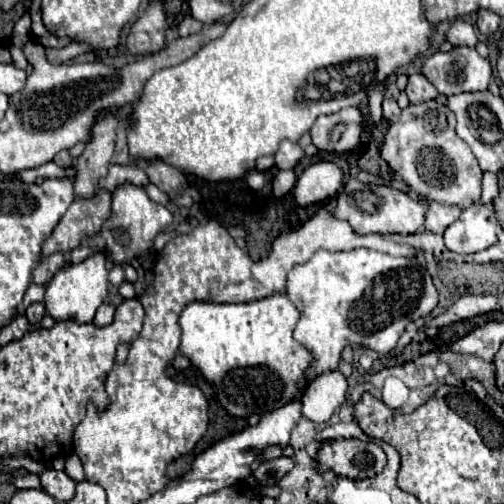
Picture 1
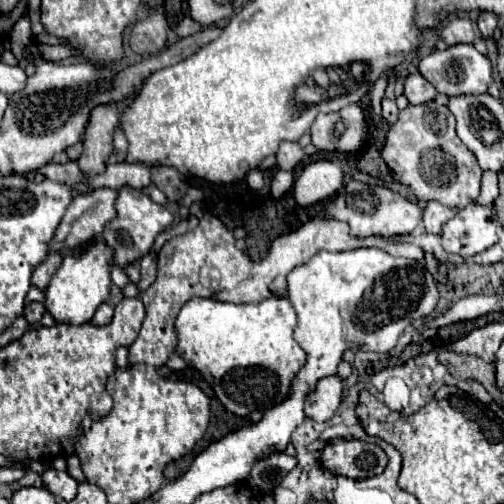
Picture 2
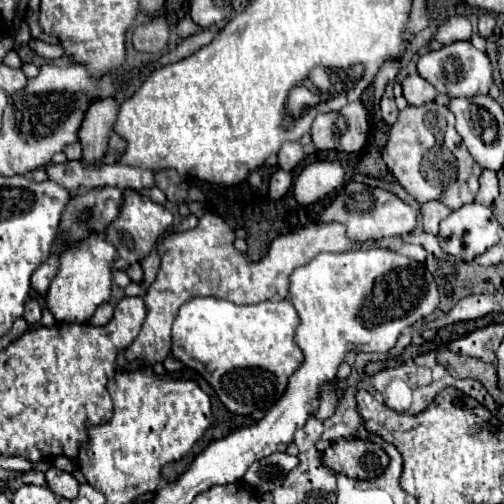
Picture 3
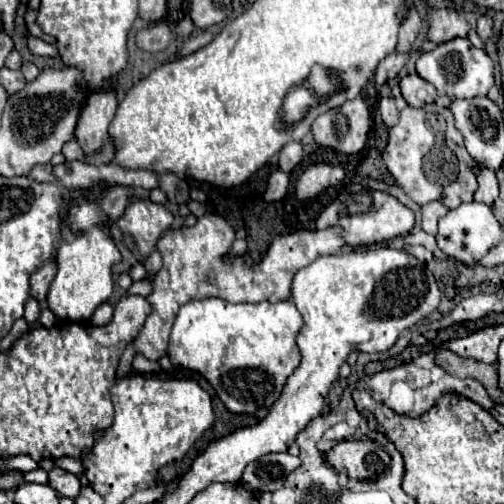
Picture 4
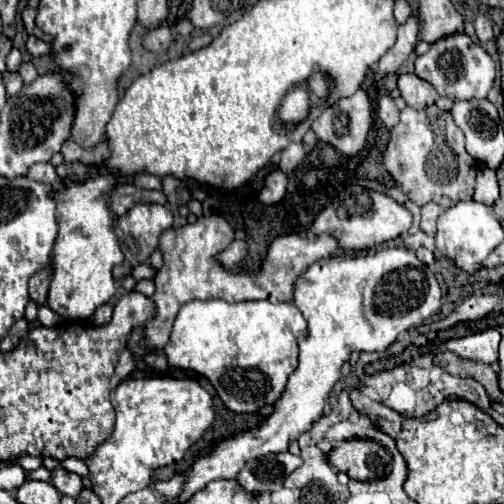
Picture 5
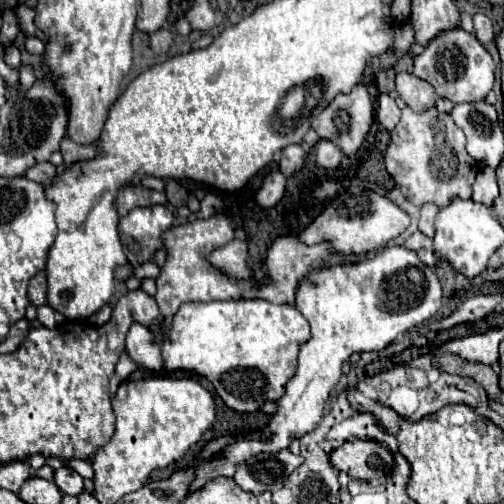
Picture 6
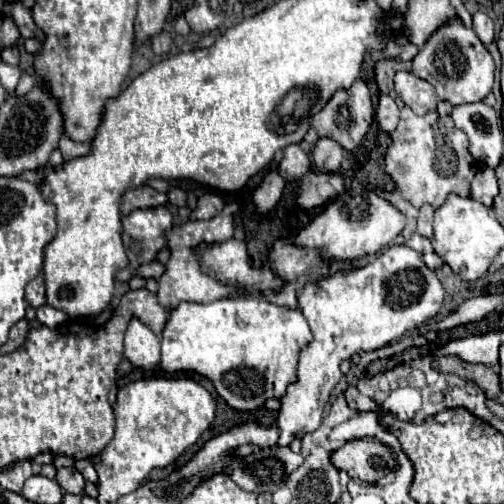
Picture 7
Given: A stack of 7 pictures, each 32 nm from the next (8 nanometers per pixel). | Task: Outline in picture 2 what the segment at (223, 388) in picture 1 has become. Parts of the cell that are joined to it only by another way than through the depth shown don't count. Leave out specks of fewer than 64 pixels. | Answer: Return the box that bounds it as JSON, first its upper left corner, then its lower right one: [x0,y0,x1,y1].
[174,298,306,416]

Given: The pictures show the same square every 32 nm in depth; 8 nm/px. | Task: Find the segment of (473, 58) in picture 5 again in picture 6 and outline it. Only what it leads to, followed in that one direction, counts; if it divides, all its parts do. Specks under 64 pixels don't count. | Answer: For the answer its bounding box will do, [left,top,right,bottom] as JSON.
[414,26,494,104]

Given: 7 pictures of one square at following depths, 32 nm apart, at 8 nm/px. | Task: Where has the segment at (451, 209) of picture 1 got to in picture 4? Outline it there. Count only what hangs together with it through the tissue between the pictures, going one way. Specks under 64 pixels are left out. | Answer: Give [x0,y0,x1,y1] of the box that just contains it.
[422,202,448,234]

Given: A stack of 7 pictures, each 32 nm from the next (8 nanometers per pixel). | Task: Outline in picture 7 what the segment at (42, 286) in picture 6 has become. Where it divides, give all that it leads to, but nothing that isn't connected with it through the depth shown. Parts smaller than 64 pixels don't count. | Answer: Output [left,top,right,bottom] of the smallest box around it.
[26,274,46,308]

